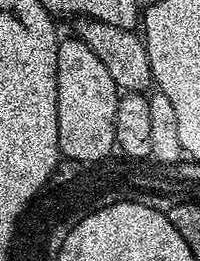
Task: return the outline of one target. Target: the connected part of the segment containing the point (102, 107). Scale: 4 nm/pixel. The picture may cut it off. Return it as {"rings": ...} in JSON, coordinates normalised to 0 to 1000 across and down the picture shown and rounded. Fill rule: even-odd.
{"rings":[[[375,138],[330,142],[290,184],[290,337],[300,341],[300,536],[305,582],[330,605],[360,590],[360,605],[505,605],[520,575],[575,559],[560,536],[570,506],[570,444],[590,444],[590,398],[610,349],[570,322],[550,272],[430,184],[430,169]]]}

